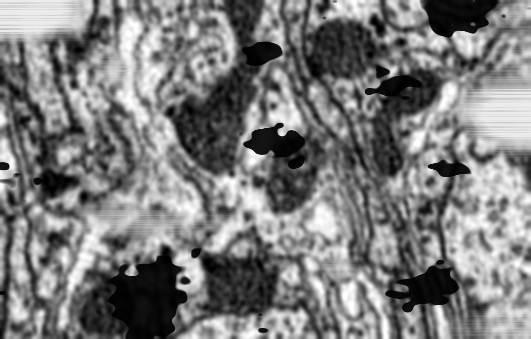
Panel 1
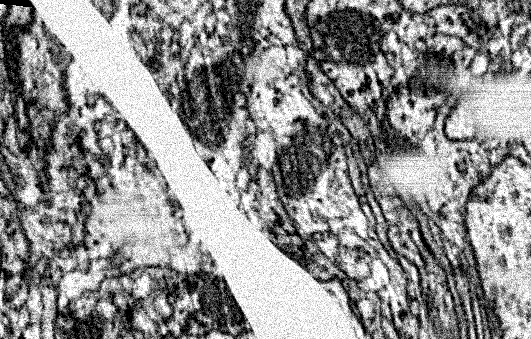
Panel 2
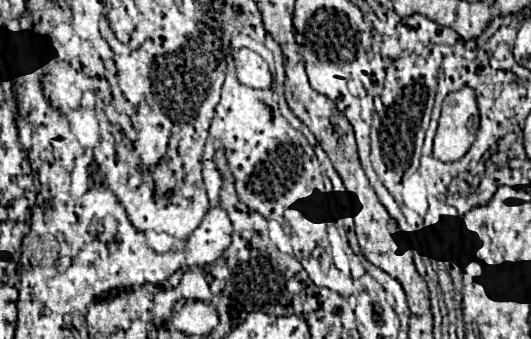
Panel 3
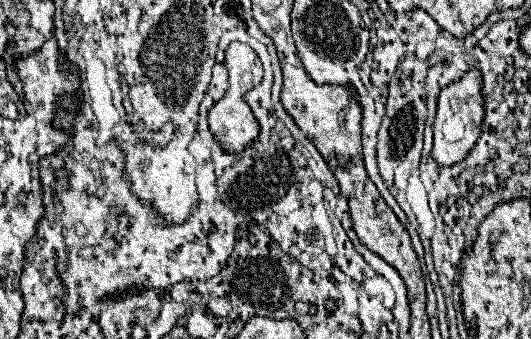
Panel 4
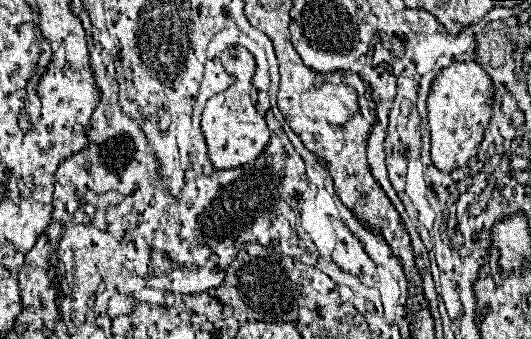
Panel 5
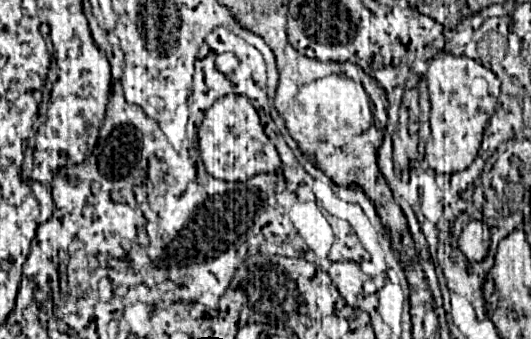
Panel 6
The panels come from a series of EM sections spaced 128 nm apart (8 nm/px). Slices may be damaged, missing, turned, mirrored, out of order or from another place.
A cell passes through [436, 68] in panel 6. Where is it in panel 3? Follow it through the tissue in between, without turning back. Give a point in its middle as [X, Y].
[460, 110]

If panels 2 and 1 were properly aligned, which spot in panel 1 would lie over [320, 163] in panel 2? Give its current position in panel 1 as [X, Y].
[306, 174]

